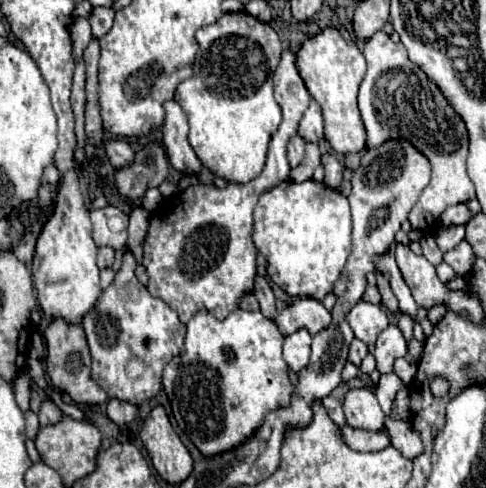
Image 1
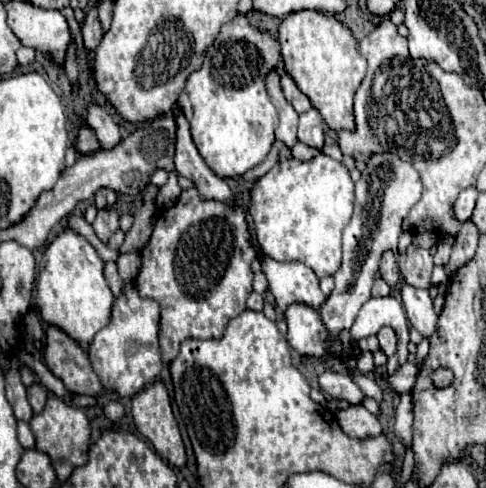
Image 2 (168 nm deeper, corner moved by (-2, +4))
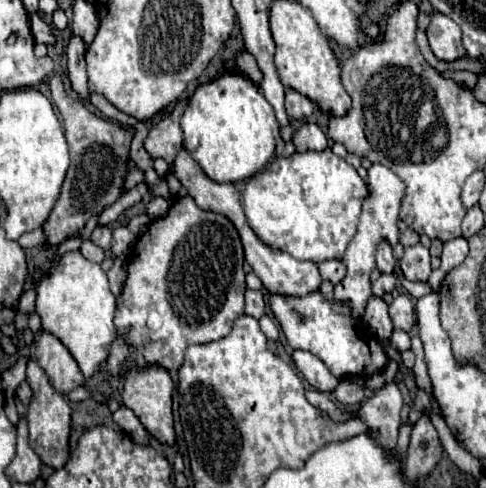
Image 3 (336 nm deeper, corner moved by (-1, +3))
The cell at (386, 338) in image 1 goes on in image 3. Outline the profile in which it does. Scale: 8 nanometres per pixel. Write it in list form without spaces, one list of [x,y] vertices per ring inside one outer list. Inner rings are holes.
[[[371,296],[367,300],[367,306],[365,306],[363,322],[373,332],[373,336],[377,336],[379,340],[389,340],[389,336],[393,332],[393,324],[391,324],[387,308],[389,306],[379,296]]]

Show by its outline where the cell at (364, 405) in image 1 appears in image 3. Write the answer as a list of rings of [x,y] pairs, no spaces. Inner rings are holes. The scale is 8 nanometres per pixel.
[[[295,350],[291,354],[297,370],[307,378],[307,382],[319,390],[319,392],[333,392],[333,388],[339,384],[339,380],[329,372],[329,368],[311,352]]]

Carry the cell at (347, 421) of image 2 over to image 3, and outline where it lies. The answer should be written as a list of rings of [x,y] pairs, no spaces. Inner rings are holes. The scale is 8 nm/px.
[[[307,390],[305,396],[307,396],[307,400],[309,400],[315,408],[327,412],[333,420],[349,420],[349,418],[351,418],[349,410],[339,408],[329,394],[323,394],[323,392],[319,392],[319,390]]]

